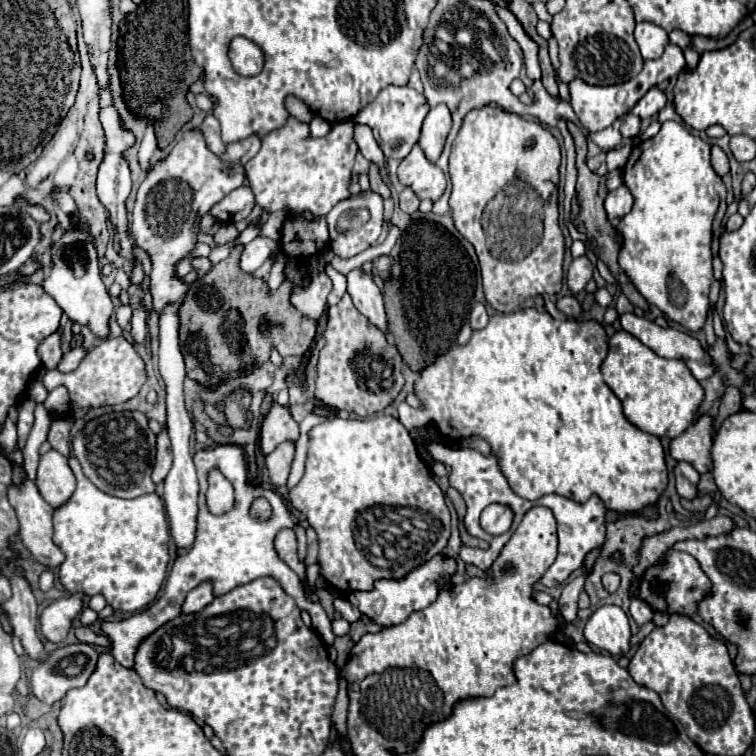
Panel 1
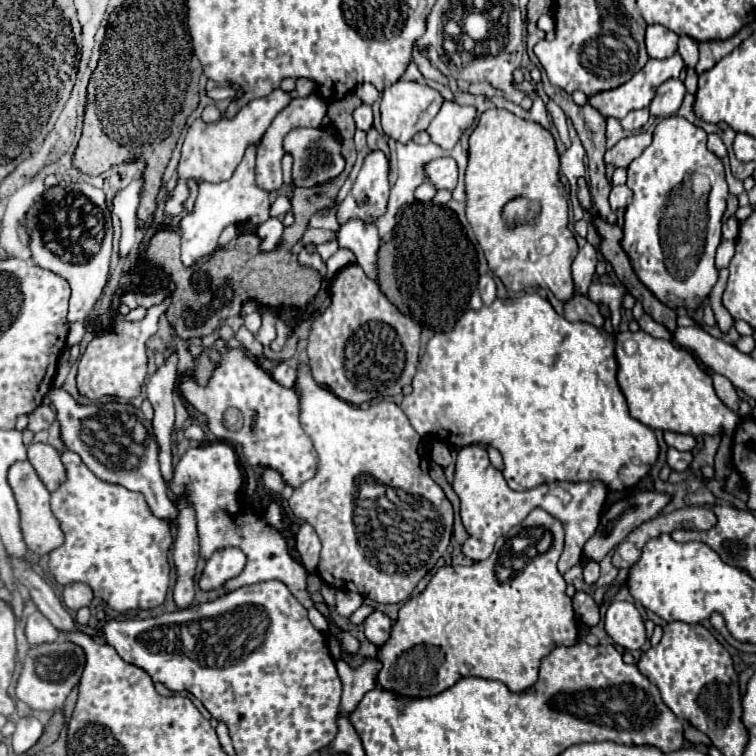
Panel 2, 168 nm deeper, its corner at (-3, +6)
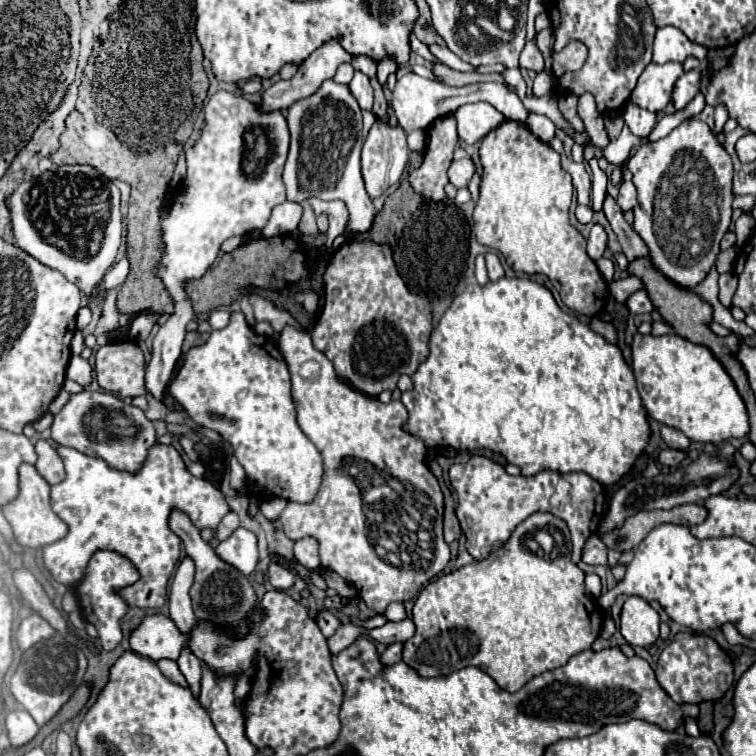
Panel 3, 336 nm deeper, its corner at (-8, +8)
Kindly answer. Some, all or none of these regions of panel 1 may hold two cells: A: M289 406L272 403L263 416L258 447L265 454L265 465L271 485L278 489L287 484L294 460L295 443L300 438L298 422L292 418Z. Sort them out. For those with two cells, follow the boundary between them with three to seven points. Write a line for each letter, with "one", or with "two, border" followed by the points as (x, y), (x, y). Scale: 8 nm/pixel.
A: two, border (294, 443), (284, 441), (266, 455)

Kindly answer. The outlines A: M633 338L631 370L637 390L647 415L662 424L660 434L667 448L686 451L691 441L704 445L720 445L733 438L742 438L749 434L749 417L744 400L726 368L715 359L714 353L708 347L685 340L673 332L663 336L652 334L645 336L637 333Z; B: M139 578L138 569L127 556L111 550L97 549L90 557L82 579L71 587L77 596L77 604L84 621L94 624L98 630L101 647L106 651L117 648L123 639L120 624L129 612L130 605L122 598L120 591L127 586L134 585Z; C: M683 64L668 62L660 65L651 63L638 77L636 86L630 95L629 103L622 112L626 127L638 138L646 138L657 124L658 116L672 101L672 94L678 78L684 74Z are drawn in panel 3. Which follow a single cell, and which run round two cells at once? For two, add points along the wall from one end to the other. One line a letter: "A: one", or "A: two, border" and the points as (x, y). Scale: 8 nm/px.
A: two, border (662, 425), (670, 425), (679, 429), (690, 441)
B: one
C: two, border (629, 103), (635, 103), (640, 107), (654, 111), (658, 115)

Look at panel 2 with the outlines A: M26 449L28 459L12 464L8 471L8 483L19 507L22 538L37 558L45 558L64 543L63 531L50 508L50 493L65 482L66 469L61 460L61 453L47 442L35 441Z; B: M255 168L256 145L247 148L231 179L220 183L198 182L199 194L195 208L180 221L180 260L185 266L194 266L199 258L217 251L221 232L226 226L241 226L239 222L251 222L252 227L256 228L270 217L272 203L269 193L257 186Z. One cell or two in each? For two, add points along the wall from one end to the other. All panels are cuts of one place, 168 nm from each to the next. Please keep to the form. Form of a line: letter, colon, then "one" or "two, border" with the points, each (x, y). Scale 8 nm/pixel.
A: two, border (28, 460), (38, 477), (49, 493)
B: one

